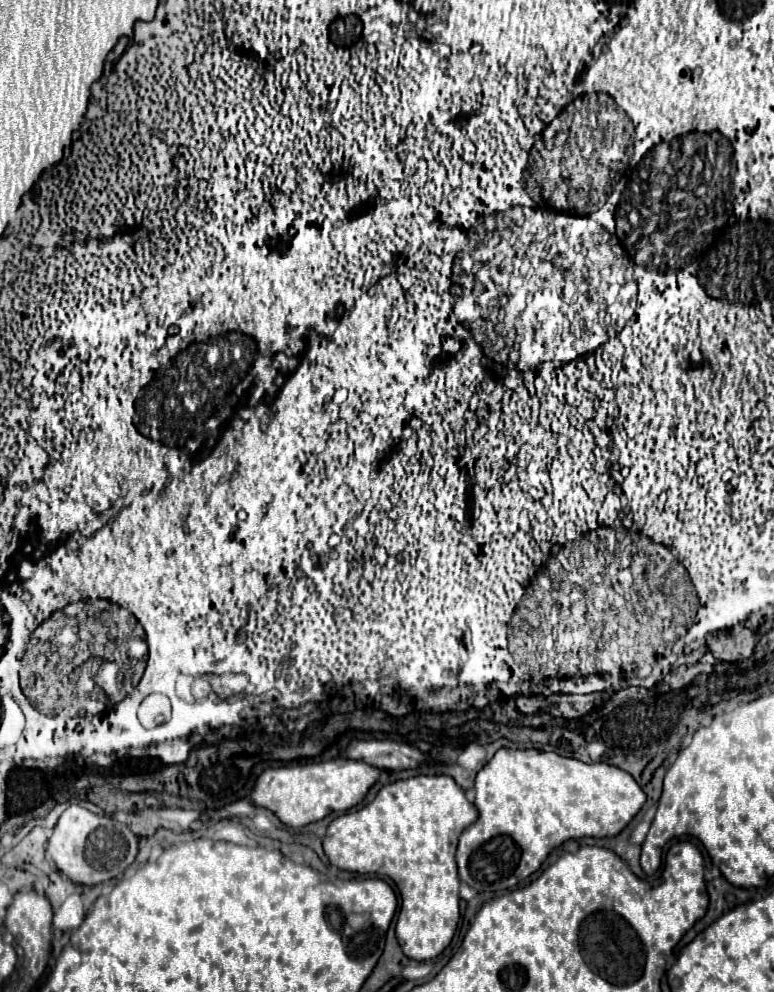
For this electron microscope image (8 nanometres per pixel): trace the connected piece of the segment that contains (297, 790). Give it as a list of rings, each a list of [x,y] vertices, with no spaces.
[[[346,757],[306,763],[294,767],[266,769],[252,791],[252,801],[258,807],[266,807],[278,815],[278,819],[290,827],[304,827],[324,819],[330,813],[340,813],[356,807],[364,801],[370,787],[380,779],[382,769],[364,765],[364,761],[348,761]]]

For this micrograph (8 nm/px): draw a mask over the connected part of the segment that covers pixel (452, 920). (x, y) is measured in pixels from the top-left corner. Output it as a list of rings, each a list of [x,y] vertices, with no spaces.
[[[410,777],[380,789],[376,799],[360,811],[336,817],[324,837],[324,853],[332,865],[344,871],[362,875],[390,877],[402,895],[402,909],[396,921],[396,937],[406,957],[414,961],[428,961],[438,957],[452,941],[460,921],[460,879],[456,873],[456,845],[460,833],[472,825],[478,809],[466,799],[464,791],[452,777]]]

